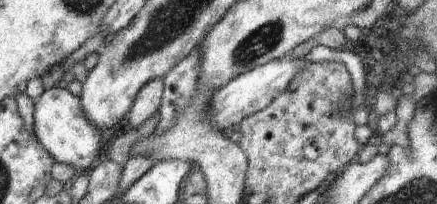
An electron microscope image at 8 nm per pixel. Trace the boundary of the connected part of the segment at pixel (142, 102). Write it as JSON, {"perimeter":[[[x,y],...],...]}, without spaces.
{"perimeter":[[[156,79],[144,85],[134,99],[128,113],[128,122],[133,128],[141,127],[150,120],[161,105],[163,95],[163,79]]]}

